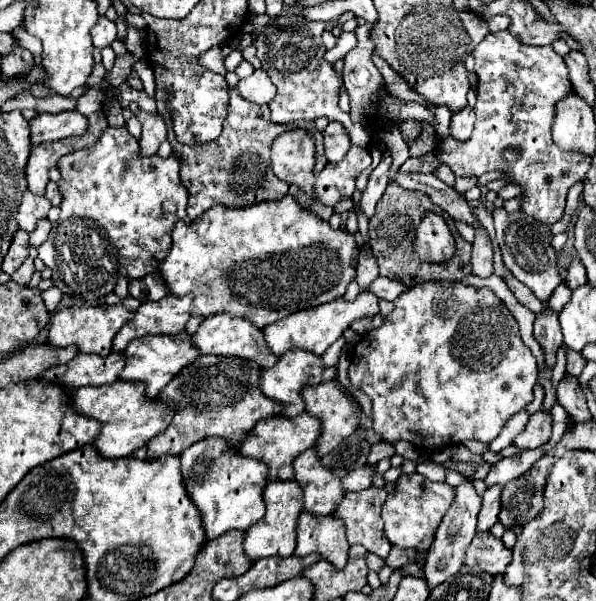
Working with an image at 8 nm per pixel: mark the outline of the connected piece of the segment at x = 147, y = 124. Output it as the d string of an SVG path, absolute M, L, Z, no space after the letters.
M140 113L138 115L140 123L142 123L142 137L140 137L140 155L142 157L150 157L156 155L160 143L166 139L166 125L162 121L160 115L148 115L148 113Z

